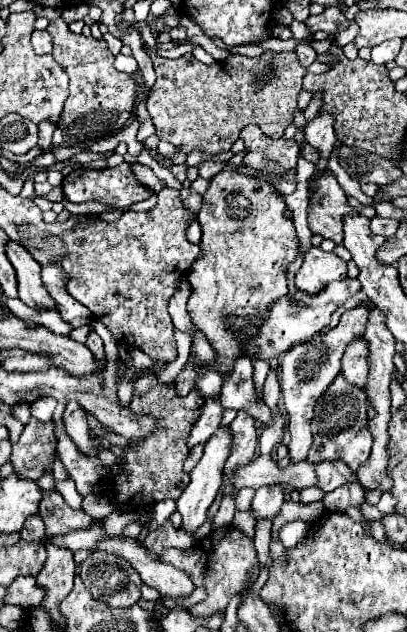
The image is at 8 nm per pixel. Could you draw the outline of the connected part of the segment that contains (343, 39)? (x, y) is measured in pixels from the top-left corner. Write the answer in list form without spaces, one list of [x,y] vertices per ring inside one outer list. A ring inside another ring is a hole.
[[[351,22],[351,24],[349,24],[349,28],[347,28],[347,32],[337,34],[337,36],[333,38],[333,44],[337,44],[339,48],[345,48],[345,46],[347,46],[347,44],[353,40],[355,32],[357,32],[357,26],[355,26],[355,22]]]

